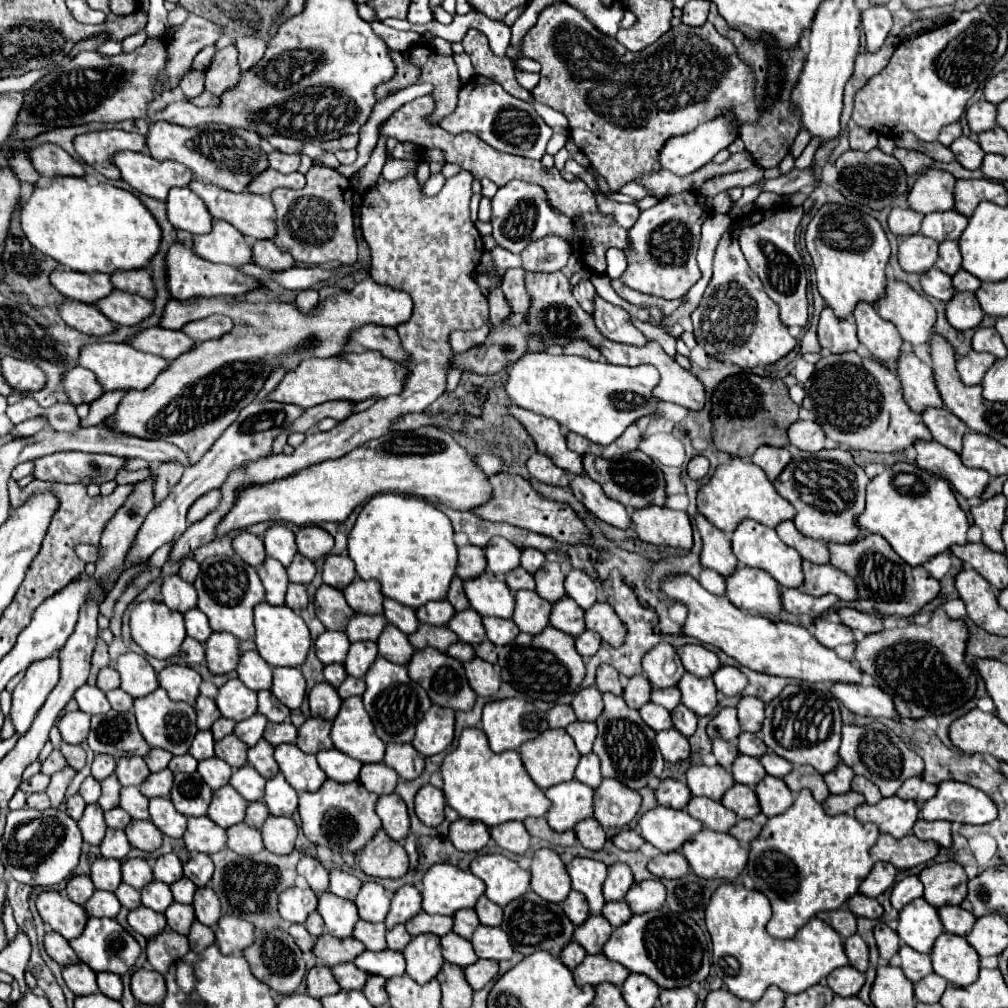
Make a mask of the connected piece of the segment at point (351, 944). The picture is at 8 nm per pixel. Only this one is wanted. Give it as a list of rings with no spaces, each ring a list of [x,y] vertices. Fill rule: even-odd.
[[[321,934],[313,946],[313,954],[329,968],[343,962],[353,962],[361,952],[365,952],[365,946],[359,940],[355,938],[339,940],[331,934]]]

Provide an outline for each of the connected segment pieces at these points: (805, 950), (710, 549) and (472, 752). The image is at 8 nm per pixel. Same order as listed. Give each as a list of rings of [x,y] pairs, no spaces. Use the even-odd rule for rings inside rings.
[[[723,882],[705,908],[705,924],[711,936],[711,964],[727,990],[741,1000],[757,1002],[769,986],[779,986],[785,994],[799,994],[821,982],[829,972],[847,966],[841,936],[823,920],[811,918],[793,938],[779,940],[767,934],[765,924],[771,918],[767,896],[747,890],[743,884]],[[737,962],[737,968],[733,964]]]
[[[697,516],[697,528],[703,538],[701,564],[719,572],[721,576],[731,576],[731,572],[737,568],[737,558],[731,550],[731,536],[715,526],[707,526],[705,518],[701,516]]]
[[[467,728],[461,732],[457,748],[449,752],[441,764],[441,776],[447,804],[461,818],[481,820],[489,828],[509,820],[545,816],[551,806],[545,792],[527,776],[521,756],[515,750],[493,754],[481,728]]]

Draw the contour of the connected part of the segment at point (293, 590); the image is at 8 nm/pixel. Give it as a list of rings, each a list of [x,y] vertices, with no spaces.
[[[289,584],[287,588],[287,596],[285,596],[285,604],[291,610],[301,610],[307,606],[307,592],[303,584]]]

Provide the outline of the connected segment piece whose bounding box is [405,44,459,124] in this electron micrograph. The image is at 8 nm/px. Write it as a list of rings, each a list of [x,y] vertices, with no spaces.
[[[417,44],[405,52],[405,56],[421,66],[419,82],[431,82],[435,86],[433,98],[437,102],[435,112],[431,114],[431,122],[439,124],[441,118],[451,114],[457,106],[457,92],[459,92],[459,76],[451,56],[439,56],[427,48],[427,44]]]

